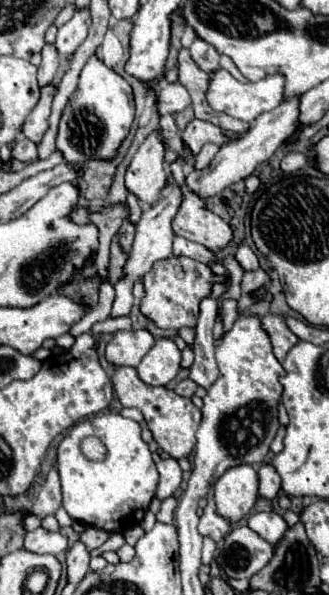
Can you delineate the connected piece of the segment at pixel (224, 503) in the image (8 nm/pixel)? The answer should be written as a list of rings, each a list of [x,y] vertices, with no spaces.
[[[252,465],[230,467],[214,485],[218,513],[228,521],[240,521],[258,499],[258,473]]]

